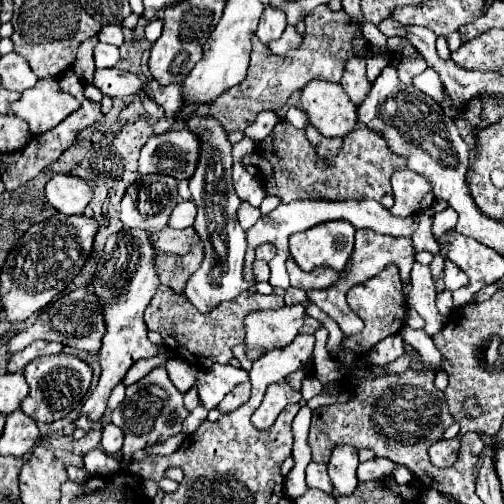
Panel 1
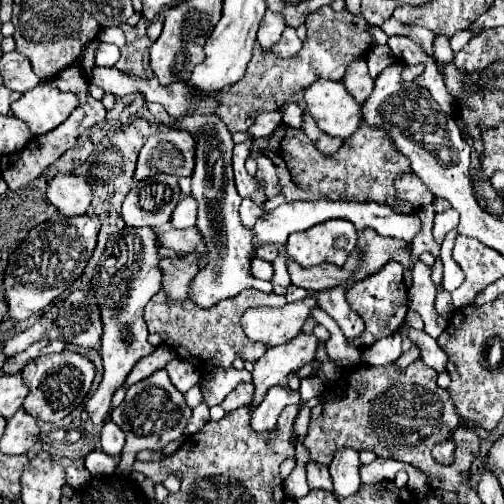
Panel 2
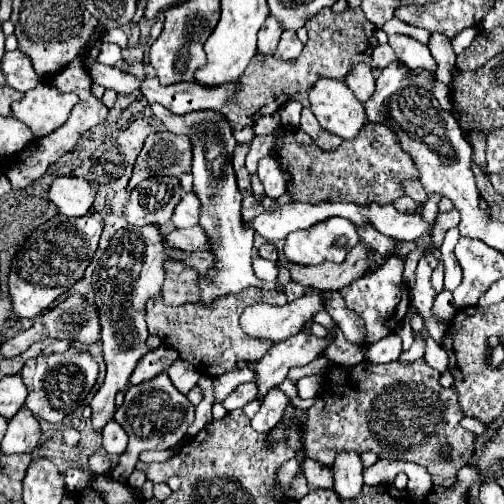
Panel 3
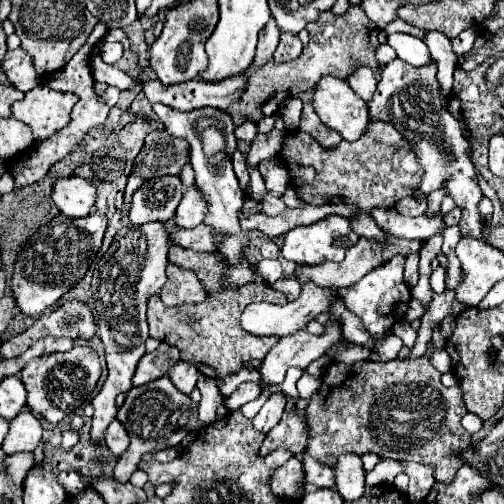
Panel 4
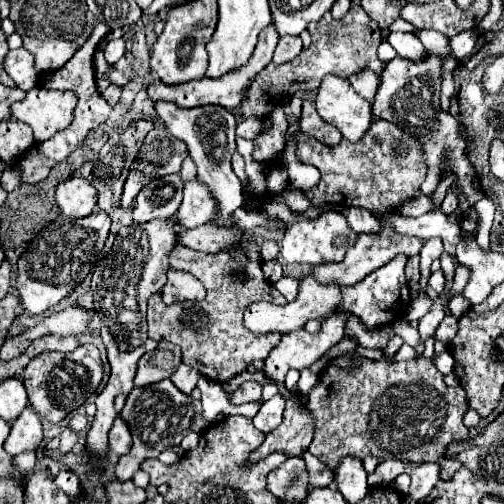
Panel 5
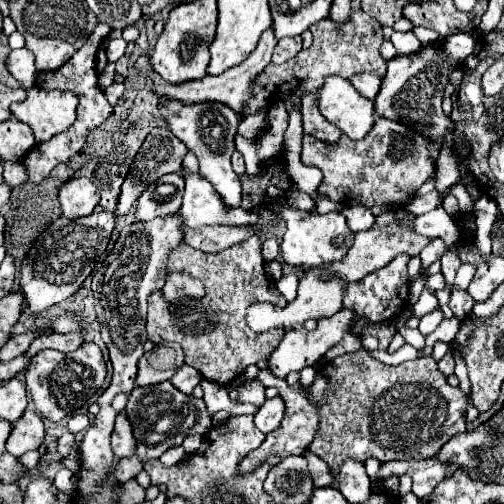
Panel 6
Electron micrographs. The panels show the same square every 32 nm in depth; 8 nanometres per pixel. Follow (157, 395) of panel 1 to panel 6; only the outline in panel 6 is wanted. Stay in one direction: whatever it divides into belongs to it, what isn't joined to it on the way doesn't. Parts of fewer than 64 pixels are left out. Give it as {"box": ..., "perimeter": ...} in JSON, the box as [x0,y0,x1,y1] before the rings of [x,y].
{"box":[114,382,212,484],"perimeter":[[[170,382],[158,386],[136,386],[124,410],[128,410],[128,418],[132,418],[132,426],[136,428],[138,450],[134,458],[118,462],[114,472],[118,484],[136,478],[136,474],[144,468],[144,462],[160,458],[172,446],[180,446],[188,434],[208,434],[212,428],[212,416],[206,410],[206,402],[202,398],[184,396]]]}

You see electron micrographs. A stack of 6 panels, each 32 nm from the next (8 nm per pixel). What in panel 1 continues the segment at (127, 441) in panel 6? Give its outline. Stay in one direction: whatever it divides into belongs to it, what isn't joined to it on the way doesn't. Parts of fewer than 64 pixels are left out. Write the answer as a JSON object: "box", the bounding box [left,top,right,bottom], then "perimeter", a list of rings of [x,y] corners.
{"box":[100,424,124,456],"perimeter":[[[106,424],[102,428],[102,442],[100,444],[102,444],[102,450],[106,454],[116,456],[120,452],[120,448],[122,448],[122,442],[124,442],[124,434],[122,434],[122,430],[118,426]]]}

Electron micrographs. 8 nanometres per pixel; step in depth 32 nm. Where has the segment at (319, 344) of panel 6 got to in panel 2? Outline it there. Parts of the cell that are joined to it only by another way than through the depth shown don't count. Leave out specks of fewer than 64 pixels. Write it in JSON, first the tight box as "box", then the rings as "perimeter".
{"box":[252,332,320,404],"perimeter":[[[300,332],[286,344],[268,348],[266,354],[256,362],[252,370],[252,378],[254,378],[252,382],[256,386],[256,398],[252,400],[252,404],[262,402],[270,386],[286,384],[284,380],[292,370],[302,368],[304,364],[312,362],[316,356],[318,344],[320,342],[314,334]]]}

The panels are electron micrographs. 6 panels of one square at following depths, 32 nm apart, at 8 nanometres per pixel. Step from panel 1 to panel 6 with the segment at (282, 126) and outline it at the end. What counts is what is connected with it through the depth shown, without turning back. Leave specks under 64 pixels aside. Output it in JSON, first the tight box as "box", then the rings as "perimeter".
{"box":[302,118,436,206],"perimeter":[[[378,118],[372,132],[362,140],[350,140],[340,136],[338,142],[328,144],[314,136],[304,134],[302,140],[302,164],[316,166],[322,170],[324,180],[318,186],[320,194],[330,196],[342,206],[404,206],[408,204],[418,188],[432,176],[436,168],[434,158],[430,156],[432,140],[422,132],[416,132],[410,124]]]}

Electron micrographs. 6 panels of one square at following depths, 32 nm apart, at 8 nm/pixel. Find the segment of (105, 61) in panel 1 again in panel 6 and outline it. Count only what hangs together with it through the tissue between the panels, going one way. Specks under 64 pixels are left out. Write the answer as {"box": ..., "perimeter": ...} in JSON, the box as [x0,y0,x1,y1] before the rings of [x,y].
{"box":[106,38,128,62],"perimeter":[[[114,38],[114,40],[110,40],[110,42],[108,42],[108,48],[106,48],[106,56],[108,56],[108,60],[110,60],[110,62],[120,60],[120,58],[124,56],[126,46],[128,46],[128,42],[126,42],[124,38]]]}

